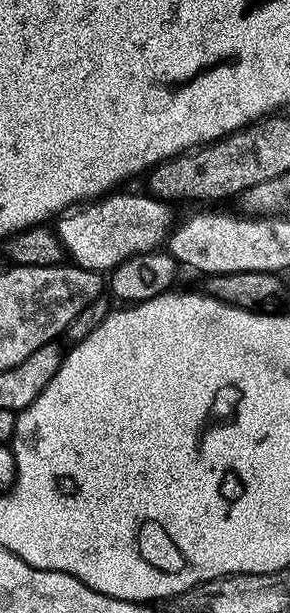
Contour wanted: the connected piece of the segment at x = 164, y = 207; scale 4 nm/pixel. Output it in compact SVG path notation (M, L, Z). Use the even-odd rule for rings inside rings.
M113 193L103 198L88 202L71 212L62 214L57 220L55 232L68 253L70 260L83 269L93 270L98 273L107 273L115 269L125 259L135 257L139 252L154 252L158 245L168 238L173 227L171 223L172 206L160 198L145 194Z

